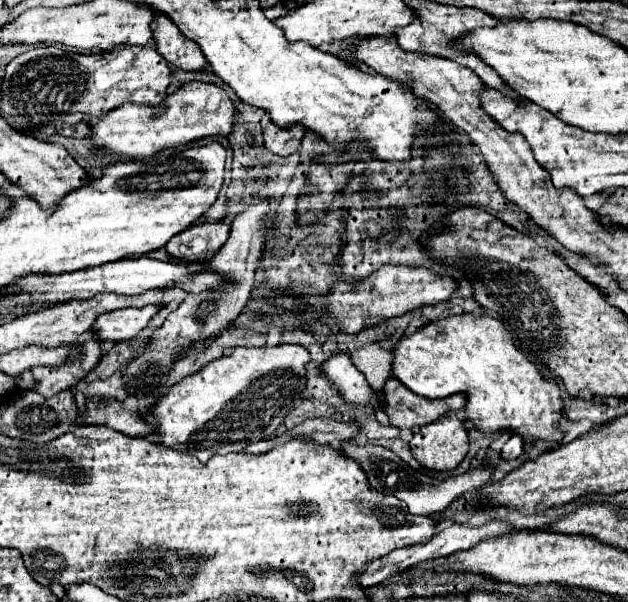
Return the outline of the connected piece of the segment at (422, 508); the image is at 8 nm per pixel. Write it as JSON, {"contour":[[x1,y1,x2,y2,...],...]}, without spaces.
{"contour":[[348,440,340,442,338,446,338,452,340,454,348,454,346,458,352,458,352,460,358,460,358,464,362,466,362,470,366,472,370,484,382,492,382,494,390,494,390,496,396,496,400,500,404,500,410,508,412,514,426,514,426,516,432,516,436,512,442,512,444,508,450,506,450,502,454,498,458,498,460,494,464,492,472,492,472,490,478,490,482,488,488,480,490,480,490,474,492,474,492,468,486,468,486,466,480,466,476,470,468,470,466,474,460,474,460,476,450,476,446,480,440,480,440,478,434,478,434,476,426,476,426,474,420,474,418,470,412,470,404,460,400,460,392,450,384,448,384,446,376,446,376,444,352,444]]}

